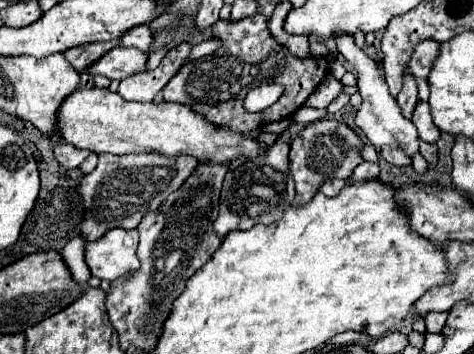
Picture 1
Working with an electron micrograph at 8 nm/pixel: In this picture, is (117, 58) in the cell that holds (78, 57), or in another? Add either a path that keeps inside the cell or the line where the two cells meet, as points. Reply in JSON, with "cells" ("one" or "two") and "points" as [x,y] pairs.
{"cells":"two","points":[[88,71],[107,52],[120,45]]}

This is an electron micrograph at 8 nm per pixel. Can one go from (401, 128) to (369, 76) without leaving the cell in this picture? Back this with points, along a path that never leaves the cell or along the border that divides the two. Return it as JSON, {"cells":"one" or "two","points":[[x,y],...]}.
{"cells":"one","points":[[382,102]]}

